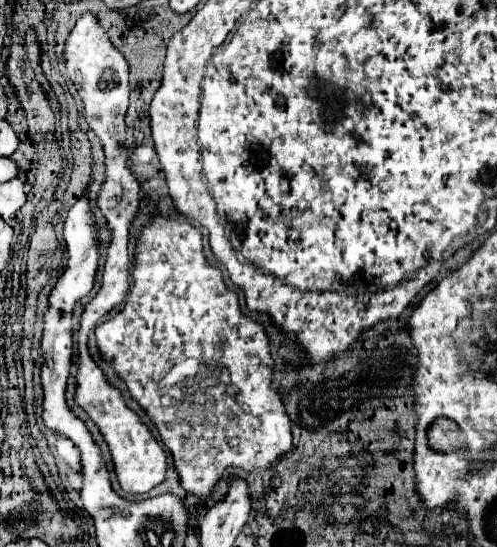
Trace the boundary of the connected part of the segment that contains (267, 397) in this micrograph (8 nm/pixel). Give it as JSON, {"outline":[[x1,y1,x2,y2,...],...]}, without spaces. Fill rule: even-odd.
{"outline":[[156,215,154,221,152,221,152,225,146,227,146,229,140,233,140,243,138,243,138,247,136,247,136,261,138,261,138,265,136,265,136,269,134,269,134,273,132,273,134,287,130,289,130,293,128,293,128,297,126,297,124,309,122,309,118,315,114,315,112,319,108,319,108,321,104,321,104,323,100,323,100,325,96,327,98,349,100,349,100,355,102,355,102,357,110,359,110,361,116,365,116,371,120,373,120,377,124,379,124,383,128,385,132,397,134,397,134,399,148,411,148,415,152,417,154,425,156,425,158,431,160,431,160,437,162,437,164,445,172,451,174,465,176,465,176,471,178,471,178,475,180,475,180,485,182,485,186,491,190,491,190,493,194,493,194,495,198,495,198,497,208,497,210,491,214,489,216,481,224,475,224,471,226,471,228,467,234,465,234,467,244,469,244,471,252,471,252,469,256,469,256,467,268,467,268,465,272,465,278,457,282,457,282,455,286,453,286,451,270,451,270,445,280,445,280,427,286,427,286,429,288,429,288,427,290,427,290,419,288,419,288,415,286,415,286,411,284,411,284,407,282,407,282,401,280,401,278,393,270,387,272,357,270,357,268,339,266,339,264,329,262,329,262,325,260,325,258,321,254,321,252,317,242,315,240,305,238,305,238,295,236,295,234,291,230,291,230,289,224,287,220,269,214,269,214,267,208,265,208,261,206,261,204,255,202,255,202,231,194,229,188,221,166,221,166,219,162,219,162,217],[218,353,220,353,220,359,222,359,224,367,228,369,230,383,224,385,222,381,216,381,214,385,210,385,210,387,204,391,204,399,202,399,202,401,198,401,198,395,192,395,192,397,186,399,184,403,180,403,180,401,176,401,176,399,170,399,168,409,164,409,164,405,162,405,160,381,162,381,165,375,172,369,172,365,176,362,179,363,180,359,186,359,186,357,192,357,192,359,198,359,198,361,212,361],[224,407,230,407,230,409,234,411,234,417,232,417,232,419,224,419,224,417,222,417]]}

